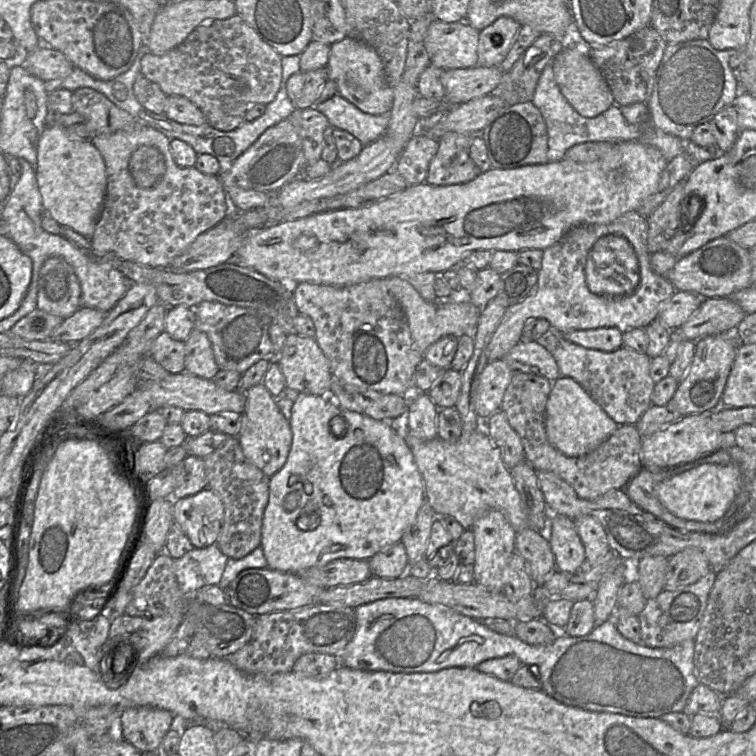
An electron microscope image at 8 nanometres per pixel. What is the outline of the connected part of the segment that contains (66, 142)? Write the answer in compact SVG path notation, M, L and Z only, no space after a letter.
M49 112L49 123L43 130L37 146L35 176L43 208L59 225L71 228L90 241L105 200L106 167L100 152L91 140L72 139L66 133L66 128L55 123L54 115Z

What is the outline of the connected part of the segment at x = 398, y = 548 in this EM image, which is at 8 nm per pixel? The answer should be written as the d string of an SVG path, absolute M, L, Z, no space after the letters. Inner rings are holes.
M402 542L375 554L369 560L372 576L385 579L399 578L407 573L408 557Z

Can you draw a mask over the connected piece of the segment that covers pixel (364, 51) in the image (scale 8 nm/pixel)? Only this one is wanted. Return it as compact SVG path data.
M345 37L330 46L327 64L328 80L336 83L338 93L359 110L371 115L389 114L394 99L391 87L384 75L384 66L376 50L370 45Z

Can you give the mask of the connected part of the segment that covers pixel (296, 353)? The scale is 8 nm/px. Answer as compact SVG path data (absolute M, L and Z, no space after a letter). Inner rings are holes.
M287 335L281 352L274 359L284 375L286 388L328 396L333 375L327 357L314 338Z

